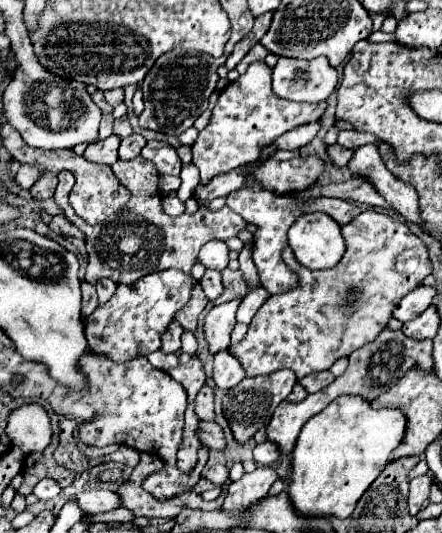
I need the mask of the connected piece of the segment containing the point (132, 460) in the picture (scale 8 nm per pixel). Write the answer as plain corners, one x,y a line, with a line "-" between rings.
119,447
111,457
115,463
123,463
123,465
131,465
131,467
135,467
139,461
139,453
131,447

